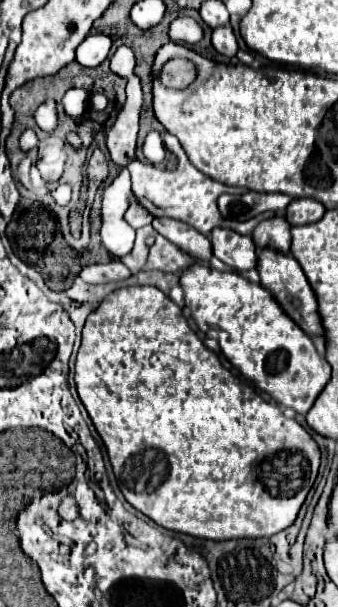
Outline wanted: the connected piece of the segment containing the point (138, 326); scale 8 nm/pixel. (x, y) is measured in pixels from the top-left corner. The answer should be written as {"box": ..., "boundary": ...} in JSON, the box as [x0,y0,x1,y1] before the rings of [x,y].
{"box":[75,285,321,541],"boundary":[[[131,285],[117,289],[109,293],[101,305],[87,317],[85,327],[83,327],[83,341],[77,353],[77,363],[75,363],[75,383],[77,383],[77,393],[97,429],[101,435],[105,449],[109,453],[113,473],[117,477],[119,489],[125,495],[125,499],[139,509],[143,515],[153,519],[157,525],[169,529],[169,531],[179,531],[187,533],[193,537],[203,537],[203,539],[213,539],[213,541],[225,541],[225,539],[243,539],[243,537],[271,537],[283,529],[287,529],[295,519],[297,513],[311,491],[315,477],[319,473],[321,465],[321,451],[311,433],[299,425],[295,418],[288,419],[283,412],[291,407],[285,407],[277,403],[273,397],[270,401],[265,401],[256,391],[261,389],[257,383],[248,379],[247,385],[239,377],[235,377],[229,369],[225,369],[217,357],[217,353],[209,351],[201,339],[195,335],[195,331],[189,327],[187,319],[181,315],[181,309],[167,297],[163,295],[157,287],[151,285]]]}

